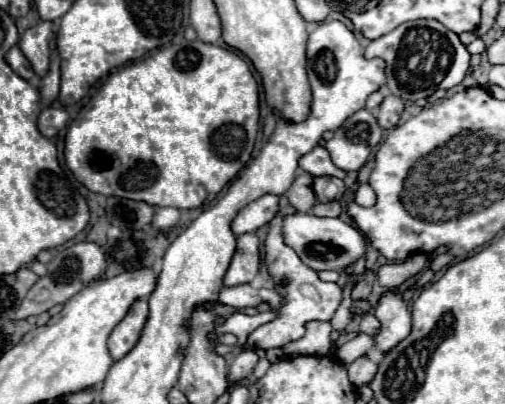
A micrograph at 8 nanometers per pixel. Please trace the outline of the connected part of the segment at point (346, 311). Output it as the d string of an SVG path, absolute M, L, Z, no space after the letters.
M352 282L352 284L348 284L343 288L343 300L340 304L339 308L335 312L335 315L331 319L331 325L334 330L341 333L345 330L348 324L351 322L351 292L352 288L357 282Z

